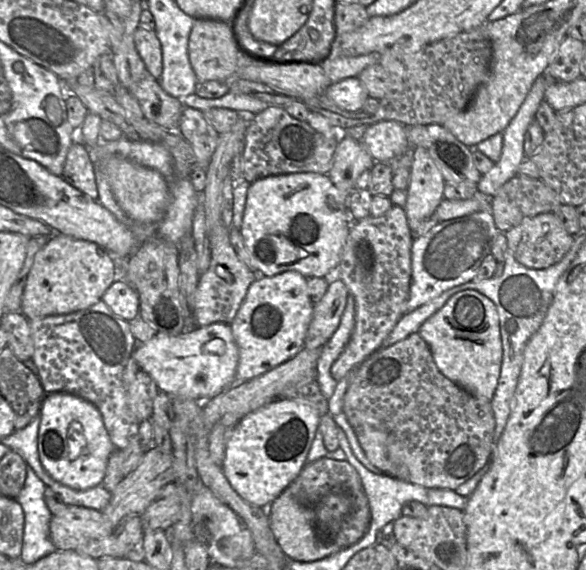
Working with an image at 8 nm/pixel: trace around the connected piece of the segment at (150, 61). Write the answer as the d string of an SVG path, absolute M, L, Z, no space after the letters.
M139 26L134 34L136 49L147 71L157 80L163 71L162 47L153 30Z

